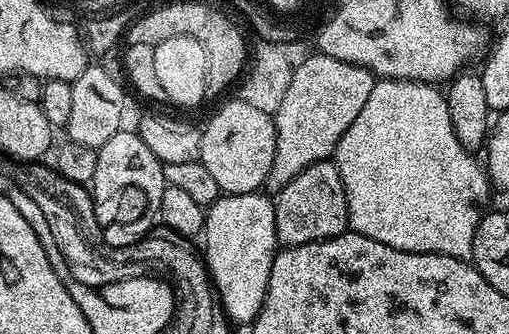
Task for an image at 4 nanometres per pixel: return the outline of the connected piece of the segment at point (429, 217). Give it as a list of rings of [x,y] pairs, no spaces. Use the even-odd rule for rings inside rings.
[[[375,80],[372,95],[368,95],[364,107],[360,107],[360,115],[356,115],[356,119],[352,119],[352,127],[348,127],[348,131],[344,131],[340,143],[334,149],[332,158],[334,165],[340,171],[340,179],[344,183],[344,191],[348,199],[349,228],[368,239],[376,239],[376,243],[384,243],[388,247],[396,247],[400,251],[439,253],[449,257],[469,258],[472,251],[472,239],[476,235],[476,227],[480,216],[478,200],[492,193],[490,178],[486,175],[483,162],[479,158],[477,161],[474,157],[477,156],[471,150],[466,149],[460,143],[460,139],[456,139],[456,131],[452,131],[452,115],[448,115],[446,94],[437,84],[425,81]]]

